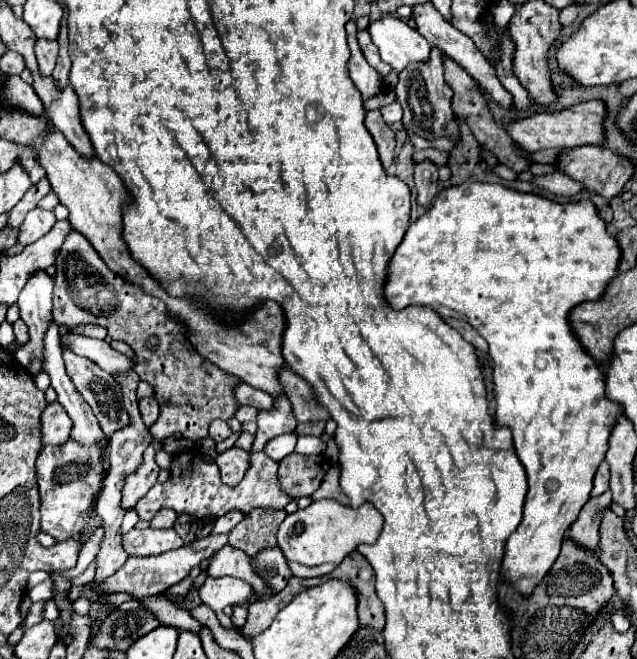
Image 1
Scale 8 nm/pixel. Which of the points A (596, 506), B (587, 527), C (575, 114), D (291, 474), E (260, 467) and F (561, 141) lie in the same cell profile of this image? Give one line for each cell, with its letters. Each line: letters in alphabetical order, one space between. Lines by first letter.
A B
C F
D
E

